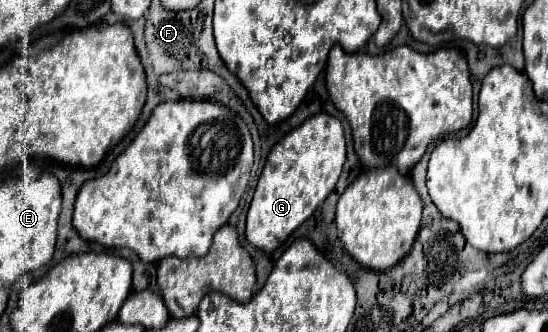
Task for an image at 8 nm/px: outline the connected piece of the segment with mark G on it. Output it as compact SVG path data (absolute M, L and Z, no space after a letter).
M317 113L283 137L269 153L253 201L247 211L247 239L255 247L275 251L333 191L345 163L345 135L341 121L327 113Z

